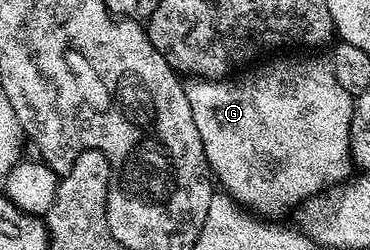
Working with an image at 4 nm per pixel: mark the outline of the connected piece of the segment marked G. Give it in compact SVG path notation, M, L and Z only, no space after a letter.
M302 57L299 59L299 61L270 61L267 63L266 69L254 69L251 71L251 73L245 73L246 72L243 72L241 75L231 76L229 79L194 79L185 86L186 94L188 95L188 107L192 107L192 120L196 122L196 131L200 131L200 143L204 145L204 155L206 156L206 161L210 165L211 174L213 174L213 176L216 178L217 184L221 186L221 188L225 190L229 196L233 197L239 205L245 207L247 210L253 211L258 215L270 215L266 213L282 213L285 211L285 209L292 208L293 205L296 205L295 207L301 206L303 203L309 202L306 200L308 200L313 193L318 193L321 191L321 189L324 189L324 191L329 190L331 187L345 182L347 178L351 176L350 169L352 170L352 160L350 156L349 145L349 123L352 121L354 97L348 91L344 91L344 87L340 87L340 83L336 83L336 75L330 69L329 64L327 64L323 58L321 61L321 59L318 57Z

